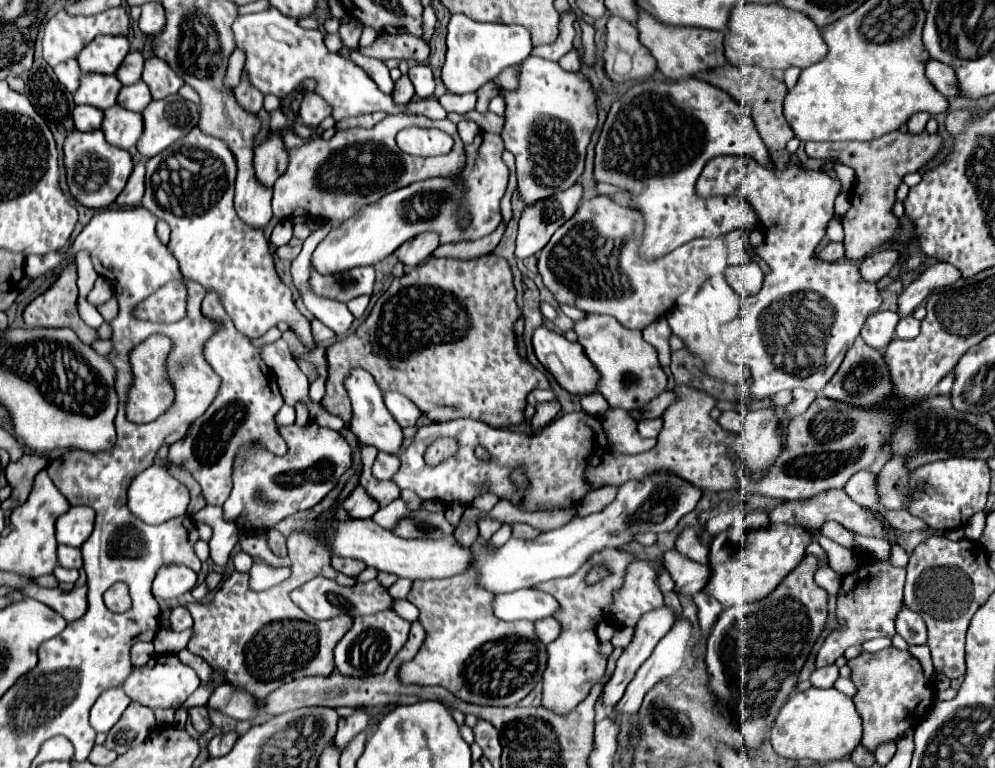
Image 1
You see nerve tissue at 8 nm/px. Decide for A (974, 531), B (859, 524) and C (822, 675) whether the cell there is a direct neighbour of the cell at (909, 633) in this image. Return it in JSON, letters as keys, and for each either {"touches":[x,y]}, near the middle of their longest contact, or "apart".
{"A":"apart","B":"apart","C":"apart"}

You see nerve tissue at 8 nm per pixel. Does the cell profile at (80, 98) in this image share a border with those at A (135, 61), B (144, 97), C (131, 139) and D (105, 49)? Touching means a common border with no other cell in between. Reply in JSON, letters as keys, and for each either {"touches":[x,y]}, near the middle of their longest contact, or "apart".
{"A":{"touches":[119,79]},"B":{"touches":[118,94]},"C":{"touches":[110,108]},"D":{"touches":[99,72]}}

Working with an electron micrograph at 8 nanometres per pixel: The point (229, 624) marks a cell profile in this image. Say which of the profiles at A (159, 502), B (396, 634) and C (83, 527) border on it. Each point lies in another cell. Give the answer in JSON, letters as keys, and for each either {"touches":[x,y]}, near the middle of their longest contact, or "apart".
{"A":"apart","B":{"touches":[337,643]},"C":"apart"}

